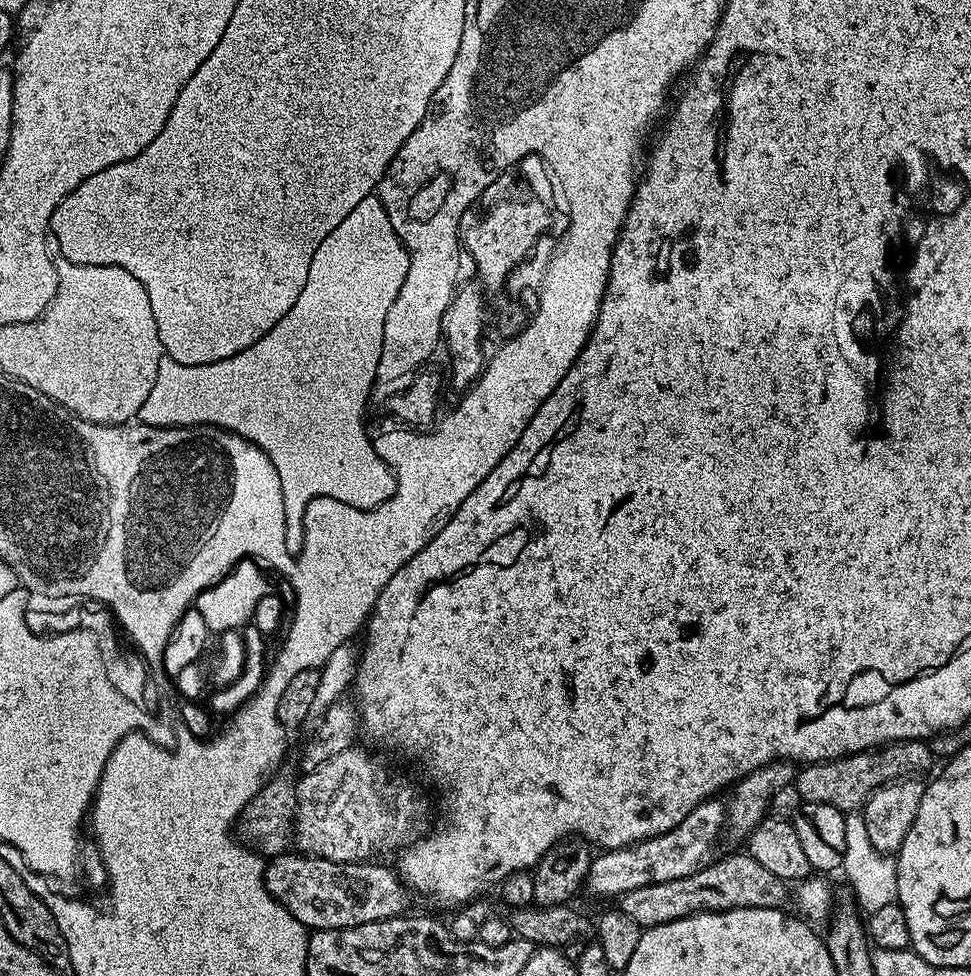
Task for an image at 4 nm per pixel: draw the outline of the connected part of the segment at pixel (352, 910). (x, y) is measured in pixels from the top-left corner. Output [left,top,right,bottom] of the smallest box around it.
[264,850,409,932]

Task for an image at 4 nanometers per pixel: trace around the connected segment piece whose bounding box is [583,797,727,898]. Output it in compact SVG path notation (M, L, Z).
M709 797L696 806L676 828L670 829L666 834L651 836L650 839L641 840L638 844L629 844L627 848L609 848L593 855L584 879L583 891L589 892L592 896L619 898L626 895L628 891L637 890L638 887L650 883L667 882L670 879L686 877L703 867L703 864L711 857L710 852L721 832L723 834L726 825L727 807L725 801L717 797Z

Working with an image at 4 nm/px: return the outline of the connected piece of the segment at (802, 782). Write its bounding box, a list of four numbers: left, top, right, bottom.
[796,740,934,812]

